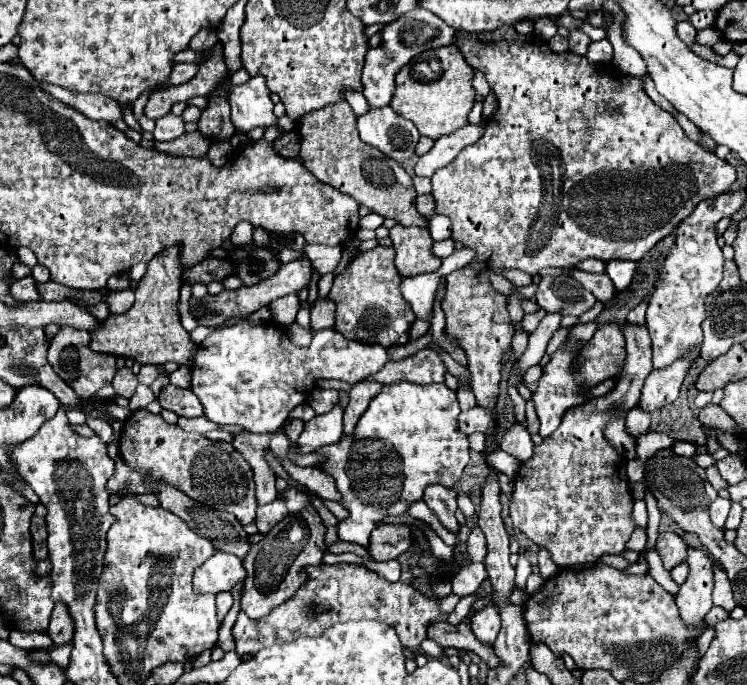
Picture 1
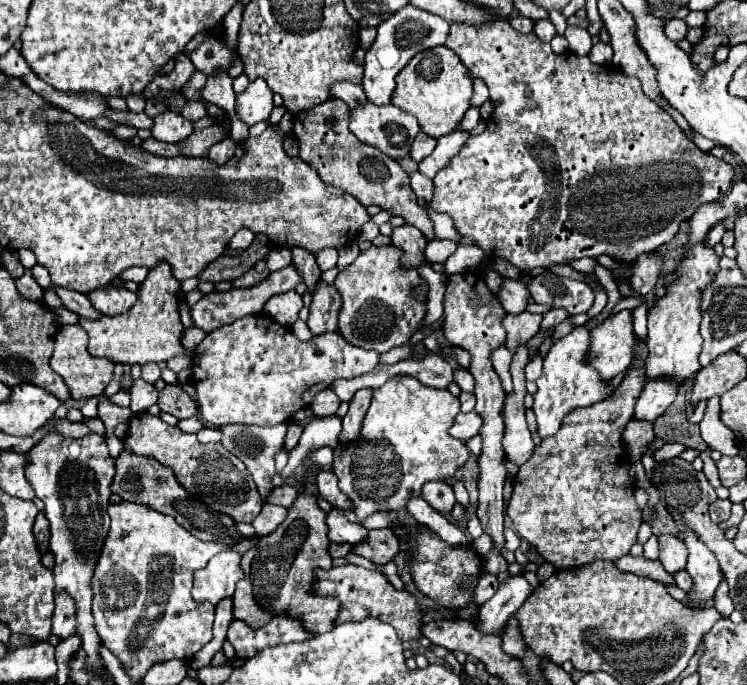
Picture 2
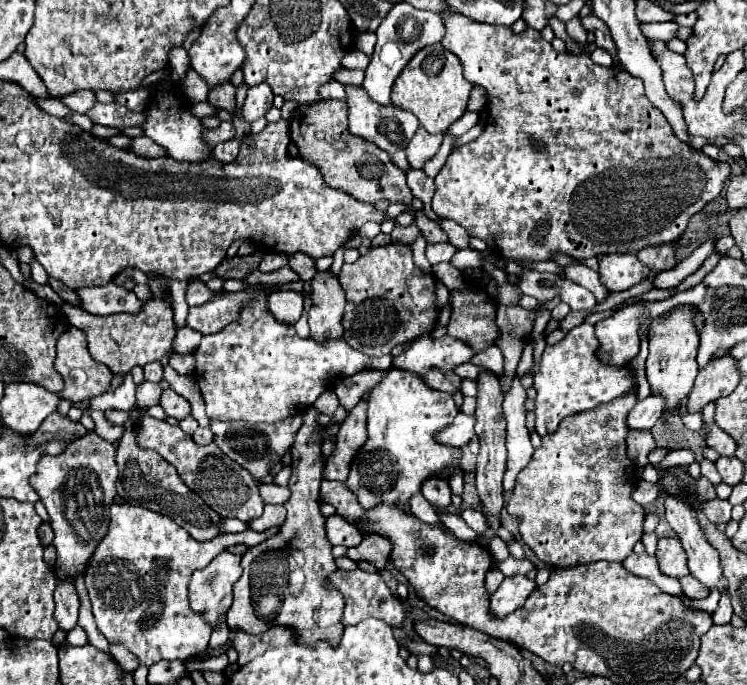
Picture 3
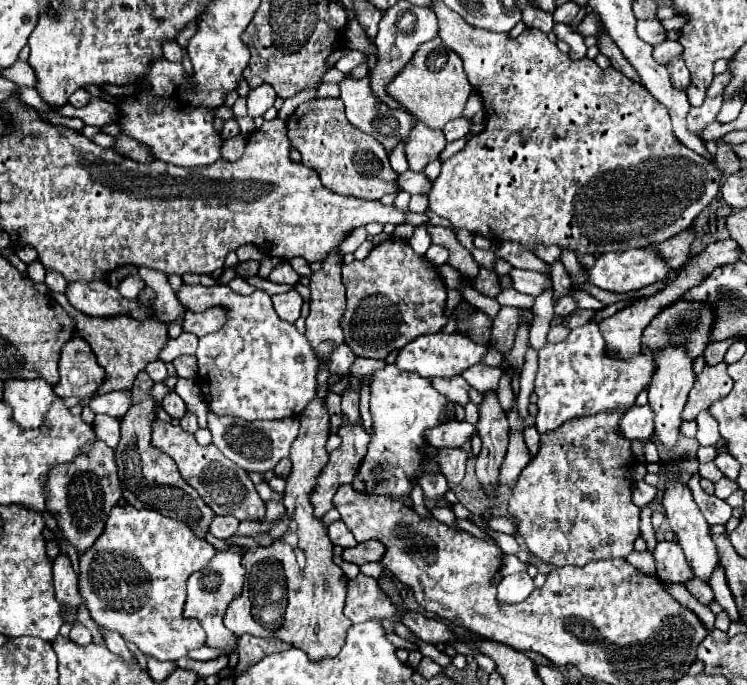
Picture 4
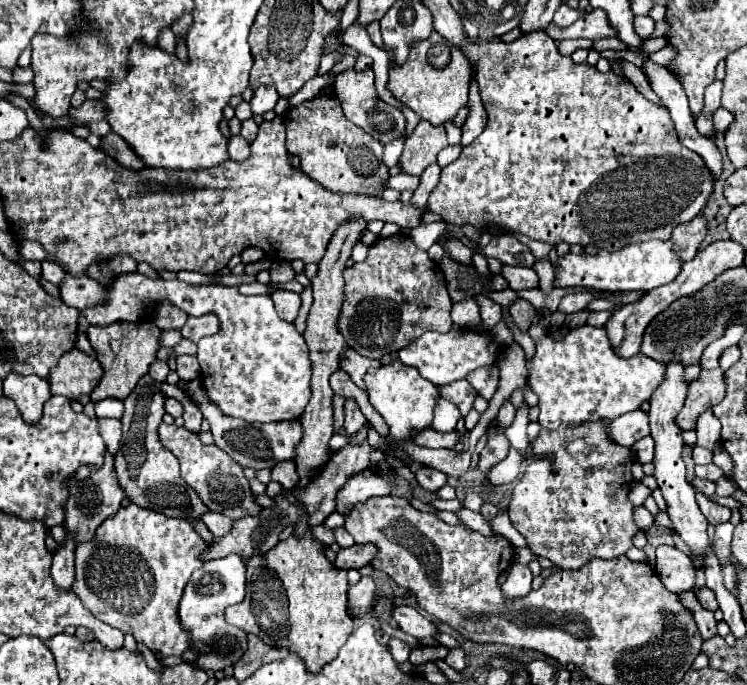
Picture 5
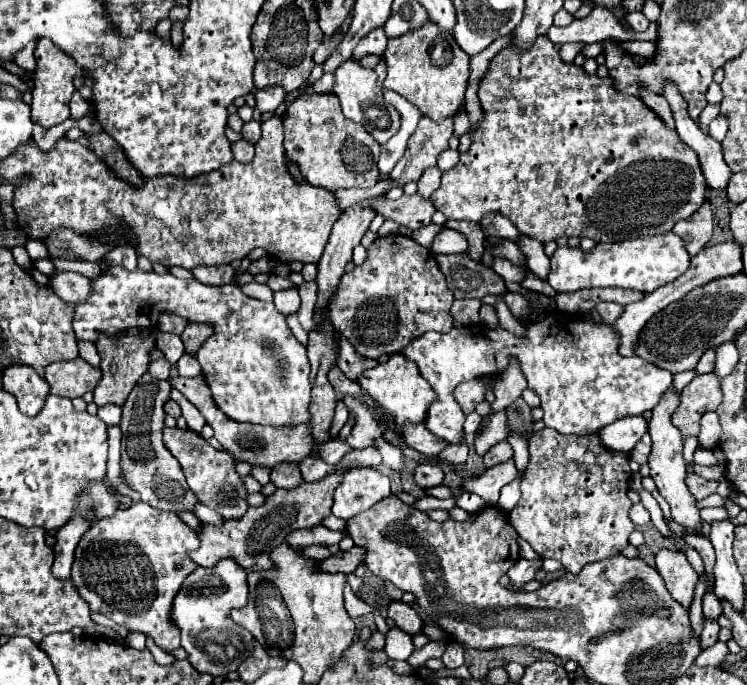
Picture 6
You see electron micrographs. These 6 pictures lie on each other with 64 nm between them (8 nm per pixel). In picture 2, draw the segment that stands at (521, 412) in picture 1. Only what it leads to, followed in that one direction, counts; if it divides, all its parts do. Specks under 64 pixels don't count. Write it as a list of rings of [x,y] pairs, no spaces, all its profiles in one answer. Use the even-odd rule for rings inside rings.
[[[500,347],[491,354],[492,365],[501,379],[502,387],[506,393],[513,390],[512,378],[510,374],[510,364],[512,354],[506,347]]]

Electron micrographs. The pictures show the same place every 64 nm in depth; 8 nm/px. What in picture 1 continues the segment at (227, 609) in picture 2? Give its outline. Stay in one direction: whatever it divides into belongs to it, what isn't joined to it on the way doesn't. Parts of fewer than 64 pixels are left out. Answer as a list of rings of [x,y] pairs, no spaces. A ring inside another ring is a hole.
[[[222,592],[216,596],[216,608],[218,608],[218,616],[220,616],[220,624],[224,620],[224,616],[228,614],[228,610],[232,608],[232,594],[230,592]]]

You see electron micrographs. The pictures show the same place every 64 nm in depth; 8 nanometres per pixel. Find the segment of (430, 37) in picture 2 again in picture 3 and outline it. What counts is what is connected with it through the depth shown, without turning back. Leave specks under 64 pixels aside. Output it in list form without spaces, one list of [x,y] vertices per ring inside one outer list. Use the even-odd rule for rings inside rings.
[[[406,2],[394,4],[394,8],[388,12],[388,16],[382,20],[382,24],[376,30],[378,42],[374,56],[366,68],[366,78],[364,78],[364,90],[376,100],[378,104],[392,104],[390,100],[390,90],[402,68],[410,62],[410,58],[422,50],[428,44],[436,44],[444,36],[444,22],[440,14],[428,12],[428,10],[416,10],[414,6],[408,6]]]

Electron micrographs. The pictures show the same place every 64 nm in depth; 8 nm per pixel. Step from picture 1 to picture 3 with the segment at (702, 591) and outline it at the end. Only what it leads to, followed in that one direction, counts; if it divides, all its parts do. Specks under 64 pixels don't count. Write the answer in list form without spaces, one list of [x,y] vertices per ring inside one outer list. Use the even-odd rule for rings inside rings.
[[[668,494],[664,500],[666,520],[670,528],[678,534],[682,548],[688,556],[688,568],[694,578],[698,578],[704,586],[716,588],[722,580],[722,568],[718,560],[718,552],[708,544],[700,522],[696,520],[694,506],[686,502],[682,496]]]

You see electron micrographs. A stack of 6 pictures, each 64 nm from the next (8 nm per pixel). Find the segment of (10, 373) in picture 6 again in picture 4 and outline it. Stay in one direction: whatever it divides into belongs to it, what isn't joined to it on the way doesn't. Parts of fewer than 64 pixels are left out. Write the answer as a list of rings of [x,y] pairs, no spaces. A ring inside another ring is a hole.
[[[6,380],[4,402],[12,406],[14,420],[22,428],[38,428],[56,394],[44,380]]]

